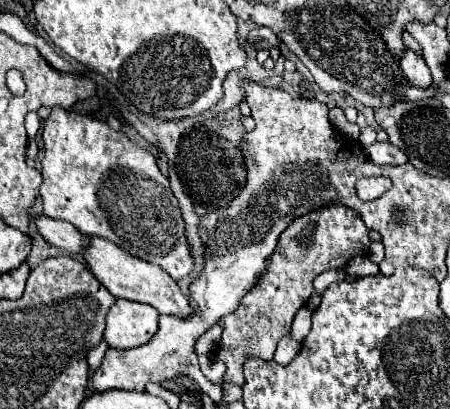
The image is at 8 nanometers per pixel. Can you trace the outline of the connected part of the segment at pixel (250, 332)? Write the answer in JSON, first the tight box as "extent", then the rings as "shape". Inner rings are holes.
{"extent":[217,201,369,385],"shape":[[[331,201],[329,205],[297,217],[279,237],[277,251],[271,257],[271,269],[259,279],[257,287],[249,291],[239,307],[221,319],[223,337],[217,359],[227,365],[225,381],[243,385],[243,363],[249,357],[271,359],[281,337],[291,333],[295,313],[307,305],[313,293],[313,279],[327,269],[345,267],[349,259],[369,253],[369,231],[357,211]]]}

